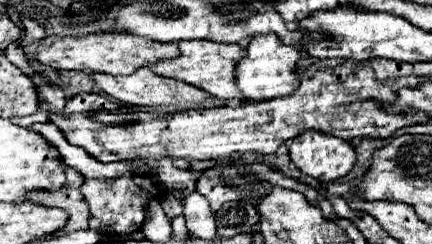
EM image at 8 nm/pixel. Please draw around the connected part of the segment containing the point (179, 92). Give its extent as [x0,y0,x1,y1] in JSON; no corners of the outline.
[93,67,211,107]

